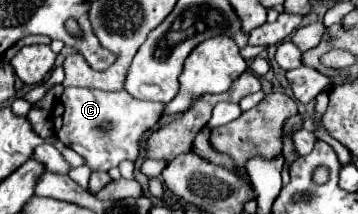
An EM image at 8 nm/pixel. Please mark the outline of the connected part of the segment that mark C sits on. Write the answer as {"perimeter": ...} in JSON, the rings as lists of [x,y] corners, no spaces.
{"perimeter":[[[64,88],[64,94],[52,108],[52,124],[56,136],[74,152],[78,152],[90,170],[108,172],[124,160],[138,160],[142,140],[160,124],[164,108],[166,104],[162,102],[136,100],[126,90],[104,92],[94,88]]]}

